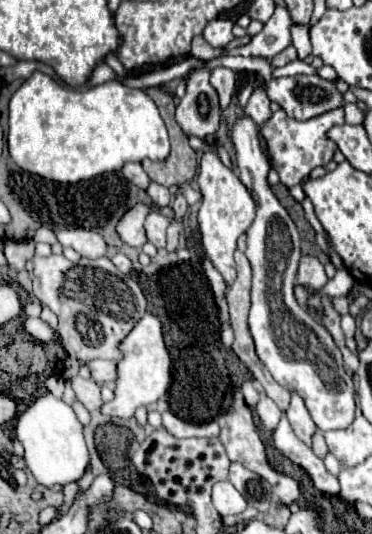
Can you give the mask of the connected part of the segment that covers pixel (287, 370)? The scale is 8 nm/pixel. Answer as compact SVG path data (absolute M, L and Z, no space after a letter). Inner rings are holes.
M246 114L236 118L232 124L232 142L236 146L238 176L256 200L256 218L250 224L246 236L246 256L252 264L252 308L250 308L250 334L256 344L256 354L268 368L272 378L290 392L300 394L312 420L320 430L342 430L352 424L354 418L354 380L344 370L342 354L328 330L314 320L294 298L294 252L300 252L298 230L276 200L268 186L268 162L258 142L258 126ZM316 346L322 346L330 356L330 388L318 374Z

